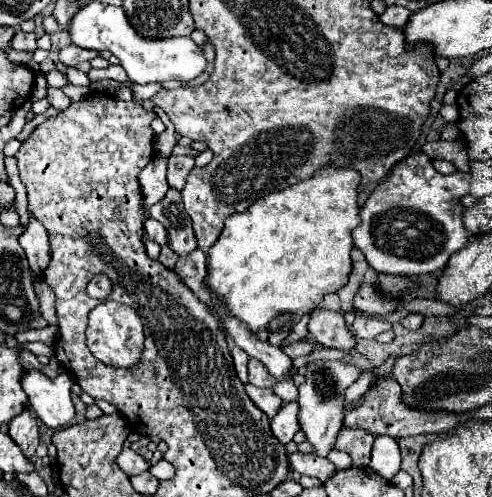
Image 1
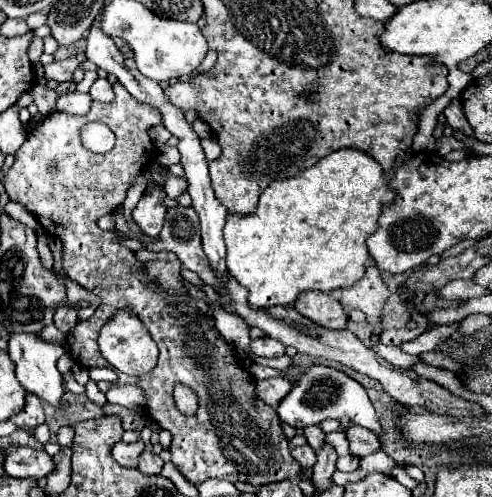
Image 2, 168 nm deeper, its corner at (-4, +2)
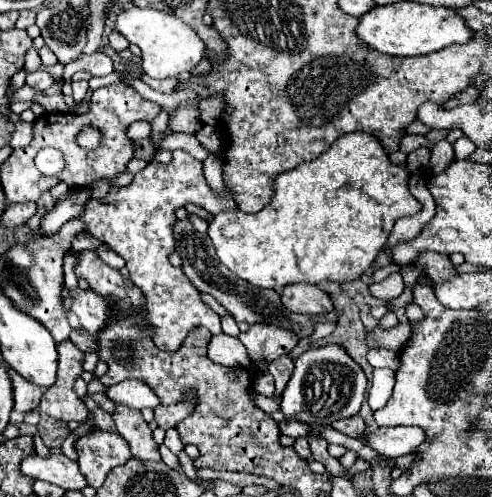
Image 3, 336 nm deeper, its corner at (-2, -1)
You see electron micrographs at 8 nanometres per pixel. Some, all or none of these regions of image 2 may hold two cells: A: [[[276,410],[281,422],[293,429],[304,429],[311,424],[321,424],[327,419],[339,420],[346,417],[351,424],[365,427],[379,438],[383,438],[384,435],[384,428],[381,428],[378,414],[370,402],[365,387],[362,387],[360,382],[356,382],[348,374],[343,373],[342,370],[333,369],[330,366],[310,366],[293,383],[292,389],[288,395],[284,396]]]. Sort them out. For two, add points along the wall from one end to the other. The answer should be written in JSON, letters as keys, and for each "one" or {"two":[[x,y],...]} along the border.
{"A":"one"}

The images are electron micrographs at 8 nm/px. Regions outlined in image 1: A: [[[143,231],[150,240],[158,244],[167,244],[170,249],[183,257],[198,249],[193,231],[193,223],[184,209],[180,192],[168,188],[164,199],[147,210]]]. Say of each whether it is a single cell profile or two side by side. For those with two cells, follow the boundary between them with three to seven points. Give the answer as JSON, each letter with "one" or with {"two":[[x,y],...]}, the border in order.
{"A":{"two":[[149,217],[155,218],[165,228],[167,243]]}}

